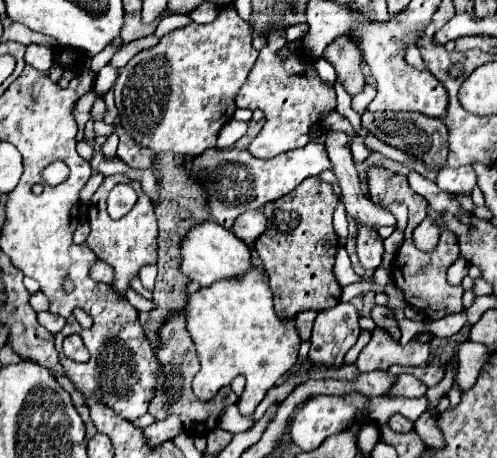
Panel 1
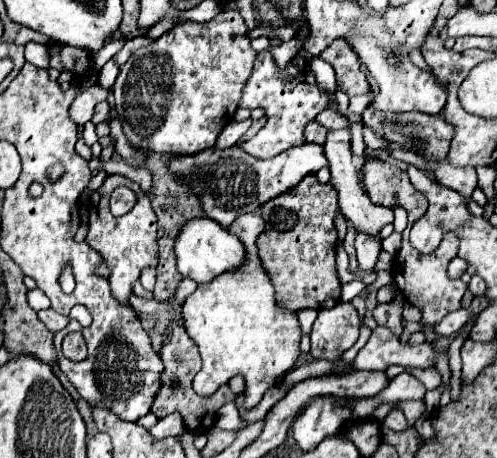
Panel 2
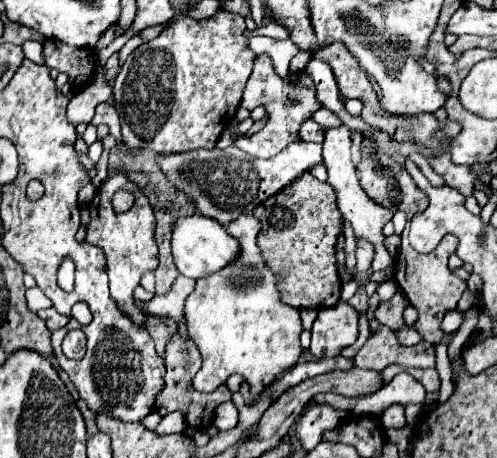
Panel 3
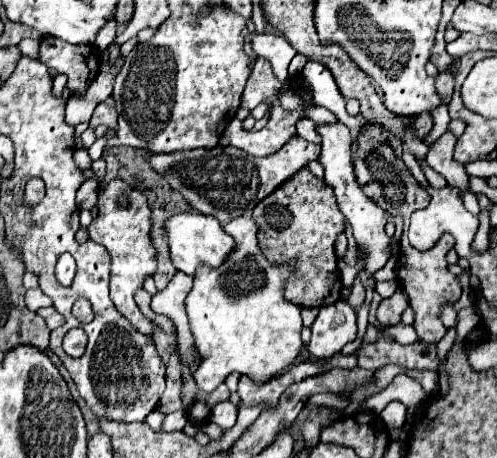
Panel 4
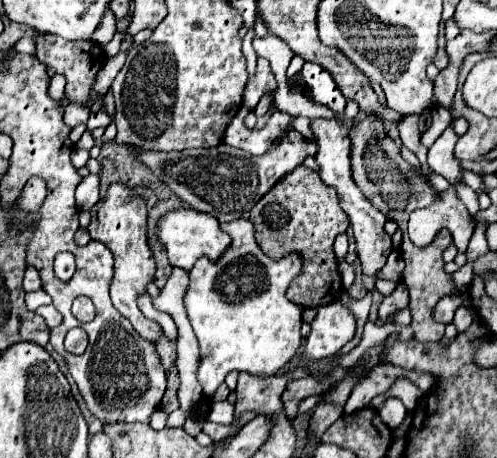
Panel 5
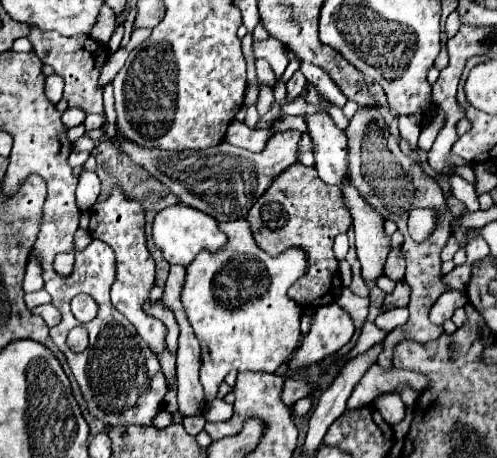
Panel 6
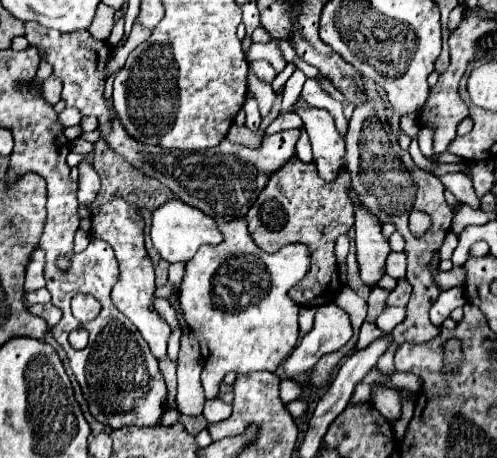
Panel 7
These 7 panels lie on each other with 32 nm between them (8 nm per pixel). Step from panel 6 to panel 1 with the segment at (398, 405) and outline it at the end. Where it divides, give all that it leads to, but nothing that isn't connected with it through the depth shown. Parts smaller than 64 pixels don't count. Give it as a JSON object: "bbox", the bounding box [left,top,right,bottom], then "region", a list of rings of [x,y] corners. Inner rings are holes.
{"bbox":[388,414,414,432],"region":[[[400,414],[392,416],[392,420],[390,420],[388,426],[392,430],[396,430],[396,432],[410,432],[410,430],[414,430],[414,422],[408,420],[408,418],[404,418],[404,416],[400,416]]]}

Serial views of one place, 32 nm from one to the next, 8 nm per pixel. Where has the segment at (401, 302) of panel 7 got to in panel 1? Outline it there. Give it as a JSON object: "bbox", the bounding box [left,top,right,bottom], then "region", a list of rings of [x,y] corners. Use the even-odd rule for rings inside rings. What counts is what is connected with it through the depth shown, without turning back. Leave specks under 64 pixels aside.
{"bbox":[370,306,400,342],"region":[[[374,306],[374,308],[370,310],[370,318],[374,320],[376,328],[386,330],[396,342],[400,340],[400,328],[398,328],[396,318],[394,318],[394,314],[390,312],[388,306]]]}

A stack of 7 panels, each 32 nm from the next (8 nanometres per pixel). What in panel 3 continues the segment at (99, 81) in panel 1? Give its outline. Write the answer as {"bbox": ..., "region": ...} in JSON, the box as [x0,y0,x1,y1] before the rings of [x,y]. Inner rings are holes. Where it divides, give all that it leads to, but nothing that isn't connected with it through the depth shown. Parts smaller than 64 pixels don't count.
{"bbox":[104,54,120,82],"region":[[[114,54],[106,62],[106,66],[104,66],[104,82],[112,82],[118,76],[118,70],[120,70],[120,66],[118,66],[118,54]]]}

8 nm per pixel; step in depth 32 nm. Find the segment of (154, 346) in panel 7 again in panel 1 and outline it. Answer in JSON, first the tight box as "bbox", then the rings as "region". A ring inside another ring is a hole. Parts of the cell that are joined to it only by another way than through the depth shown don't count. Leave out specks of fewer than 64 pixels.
{"bbox":[86,174,158,296],"region":[[[112,174],[112,176],[106,176],[102,186],[96,190],[96,194],[92,196],[90,200],[90,208],[88,208],[88,220],[90,220],[90,236],[86,240],[86,246],[100,258],[104,260],[106,264],[110,264],[114,270],[116,270],[116,276],[114,276],[114,290],[120,292],[120,296],[124,296],[126,288],[130,286],[130,280],[134,276],[138,276],[138,270],[144,266],[144,264],[156,264],[156,234],[158,234],[158,228],[156,228],[156,216],[154,216],[154,206],[150,202],[150,198],[142,192],[140,188],[140,182],[138,180],[130,180],[128,176],[124,174]],[[120,182],[126,182],[126,184],[132,184],[132,188],[136,190],[138,194],[138,202],[134,204],[134,208],[120,220],[112,220],[106,212],[106,196],[108,192],[120,184]]]}

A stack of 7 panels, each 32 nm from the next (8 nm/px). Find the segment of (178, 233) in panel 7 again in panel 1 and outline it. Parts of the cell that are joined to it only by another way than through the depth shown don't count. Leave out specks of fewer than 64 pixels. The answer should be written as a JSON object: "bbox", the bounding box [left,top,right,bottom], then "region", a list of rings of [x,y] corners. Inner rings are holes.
{"bbox":[182,222,252,286],"region":[[[202,222],[194,226],[182,244],[182,272],[200,282],[202,286],[212,286],[218,280],[226,278],[242,278],[252,268],[252,252],[244,240],[240,240],[234,232],[226,230],[216,222]]]}

